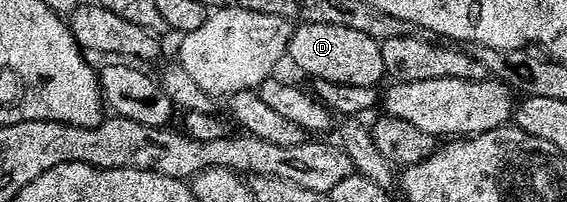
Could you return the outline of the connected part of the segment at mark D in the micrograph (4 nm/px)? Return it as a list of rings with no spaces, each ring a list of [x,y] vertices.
[[[301,23],[293,30],[288,42],[287,58],[300,71],[305,71],[312,79],[325,79],[342,85],[370,85],[376,87],[379,79],[385,78],[382,65],[382,49],[380,42],[374,37],[366,37],[366,33],[358,33],[354,29],[346,29],[346,25],[322,25],[321,23]]]

